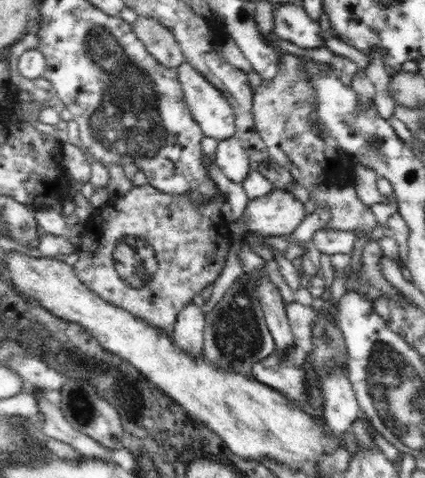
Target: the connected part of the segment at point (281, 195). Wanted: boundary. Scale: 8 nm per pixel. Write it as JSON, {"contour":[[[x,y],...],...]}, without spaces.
{"contour":[[[272,189],[264,196],[250,200],[243,212],[247,231],[265,236],[284,236],[293,233],[294,229],[306,217],[305,204],[298,200],[292,192]]]}

